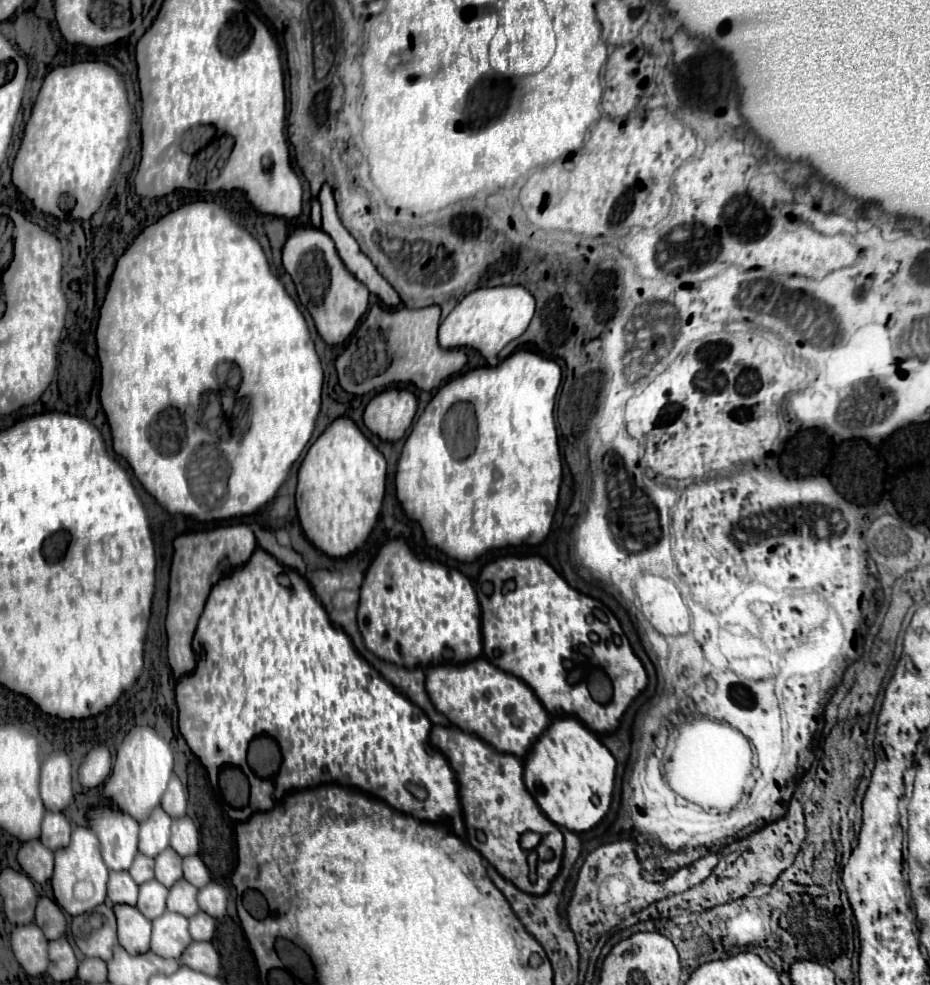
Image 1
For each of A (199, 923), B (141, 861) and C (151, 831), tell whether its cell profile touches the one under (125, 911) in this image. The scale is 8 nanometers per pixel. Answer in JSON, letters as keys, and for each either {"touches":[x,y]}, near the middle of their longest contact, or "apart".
{"A":"apart","B":"apart","C":"apart"}

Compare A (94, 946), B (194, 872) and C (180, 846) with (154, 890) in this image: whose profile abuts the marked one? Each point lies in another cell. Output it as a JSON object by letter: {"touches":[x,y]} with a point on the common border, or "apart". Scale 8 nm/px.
{"A":"apart","B":"apart","C":"apart"}

